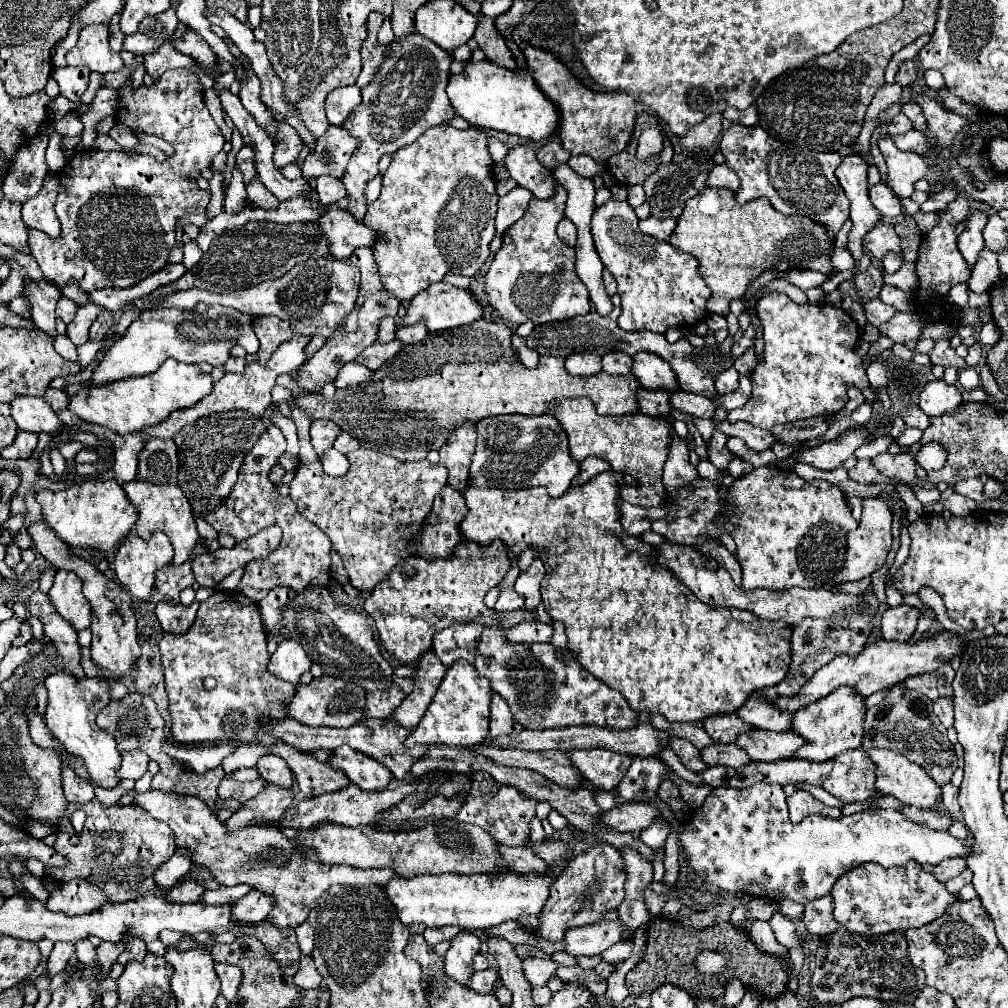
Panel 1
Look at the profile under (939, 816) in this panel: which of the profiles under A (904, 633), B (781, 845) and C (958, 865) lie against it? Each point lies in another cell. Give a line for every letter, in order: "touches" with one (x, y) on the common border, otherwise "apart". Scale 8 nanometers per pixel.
A: apart
B: touches (920, 823)
C: apart

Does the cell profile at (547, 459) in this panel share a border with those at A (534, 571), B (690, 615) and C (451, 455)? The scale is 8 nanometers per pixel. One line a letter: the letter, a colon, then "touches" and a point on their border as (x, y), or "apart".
A: apart
B: touches (521, 488)
C: touches (472, 454)

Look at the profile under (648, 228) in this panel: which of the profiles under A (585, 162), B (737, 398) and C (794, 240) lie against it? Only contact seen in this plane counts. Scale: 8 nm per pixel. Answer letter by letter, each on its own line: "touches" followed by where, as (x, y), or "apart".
A: apart
B: apart
C: touches (674, 230)

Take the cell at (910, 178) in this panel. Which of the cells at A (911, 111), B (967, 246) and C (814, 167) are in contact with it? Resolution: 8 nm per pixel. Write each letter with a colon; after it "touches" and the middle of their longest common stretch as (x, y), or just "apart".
A: apart
B: apart
C: apart

